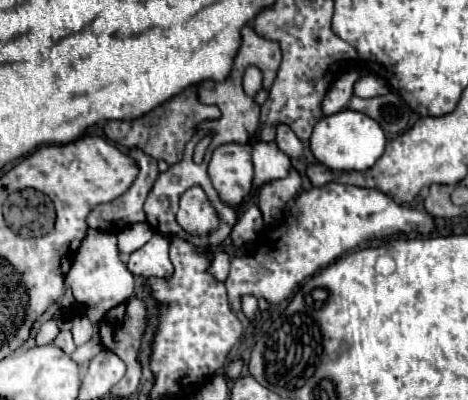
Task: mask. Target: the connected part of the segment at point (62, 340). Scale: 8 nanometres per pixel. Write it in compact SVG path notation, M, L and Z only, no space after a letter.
M60 331L58 333L58 337L54 339L54 345L56 347L60 347L64 353L74 353L74 349L76 349L76 345L74 345L74 341L72 341L72 333L70 331Z

